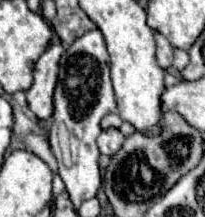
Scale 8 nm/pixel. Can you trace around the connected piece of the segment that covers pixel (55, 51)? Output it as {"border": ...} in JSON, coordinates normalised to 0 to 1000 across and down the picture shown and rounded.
{"border":[[[249,203],[171,295],[171,378],[122,424],[141,461],[141,498],[171,516],[180,544],[220,553],[259,535],[259,415],[278,387],[288,332],[288,267],[307,258],[298,203]]]}

